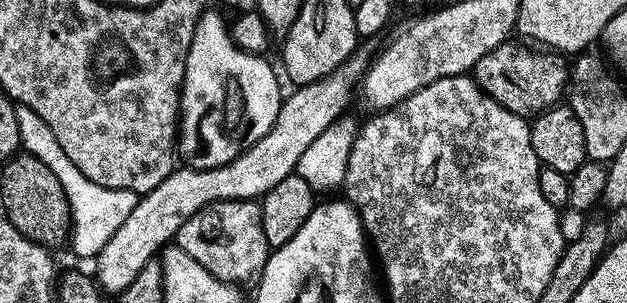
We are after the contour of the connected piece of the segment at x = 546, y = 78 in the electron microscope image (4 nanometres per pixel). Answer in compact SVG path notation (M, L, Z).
M508 40L487 52L487 56L483 56L472 68L471 77L484 94L491 96L491 100L527 120L558 105L564 99L569 66L566 59L554 51L529 46L520 49L513 43Z

